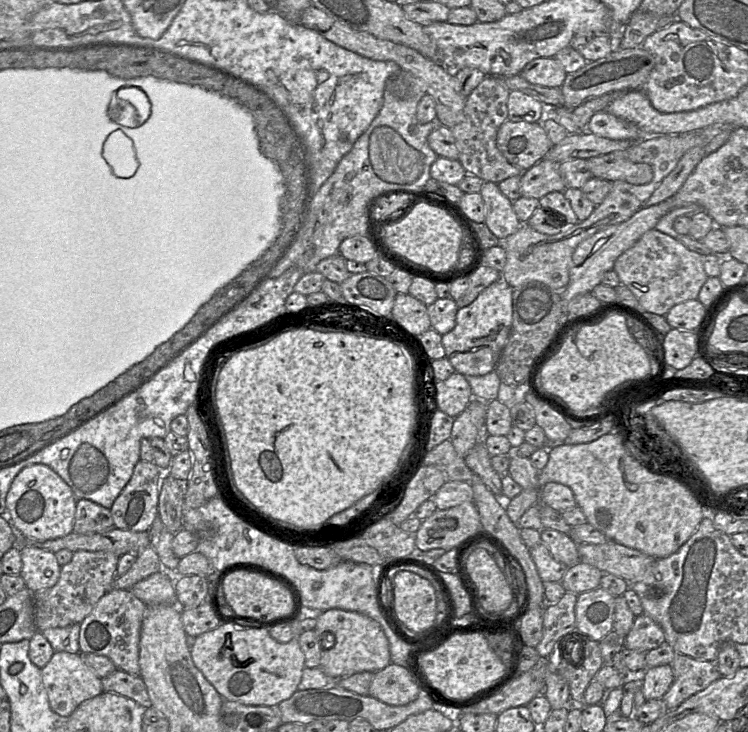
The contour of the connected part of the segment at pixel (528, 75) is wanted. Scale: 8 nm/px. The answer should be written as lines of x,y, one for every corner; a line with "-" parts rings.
555,57
533,59
519,74
532,84
559,88
567,75
562,64

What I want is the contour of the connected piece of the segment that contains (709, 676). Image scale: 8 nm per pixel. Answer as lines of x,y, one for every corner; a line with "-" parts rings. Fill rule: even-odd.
683,654
675,655
671,667
674,682
662,698
668,710
678,707
722,677
715,662
697,660

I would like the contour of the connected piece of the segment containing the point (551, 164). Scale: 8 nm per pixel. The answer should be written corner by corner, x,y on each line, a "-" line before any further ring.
542,159
524,171
520,181
520,195
540,199
550,192
563,192
565,184
557,162

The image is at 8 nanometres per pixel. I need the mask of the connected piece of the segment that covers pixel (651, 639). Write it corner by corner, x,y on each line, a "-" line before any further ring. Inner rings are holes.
643,613
635,617
633,626
625,637
624,648
648,652
664,642
665,635
661,626

